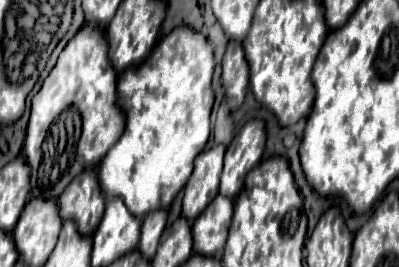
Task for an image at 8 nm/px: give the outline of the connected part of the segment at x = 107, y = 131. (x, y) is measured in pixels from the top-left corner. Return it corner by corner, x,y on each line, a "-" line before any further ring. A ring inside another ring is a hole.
87,24
77,32
77,36
65,46
61,52
55,68
49,72
45,78
41,90
33,96
31,102
31,120
27,128
27,138
25,138
25,158
31,168
31,196
33,198
59,198
59,194
65,190
65,186
81,174
85,168
97,166
103,156
109,152
109,148
119,140
125,128
125,116
115,104
117,100
117,76
115,70
111,68
111,62
107,60
107,40
105,34
91,32
-
69,106
75,106
81,112
83,118
83,134
81,142
75,146
75,158
71,164
57,164
57,168
49,168
51,172
43,170
43,140
47,138
49,126
61,116
61,112

